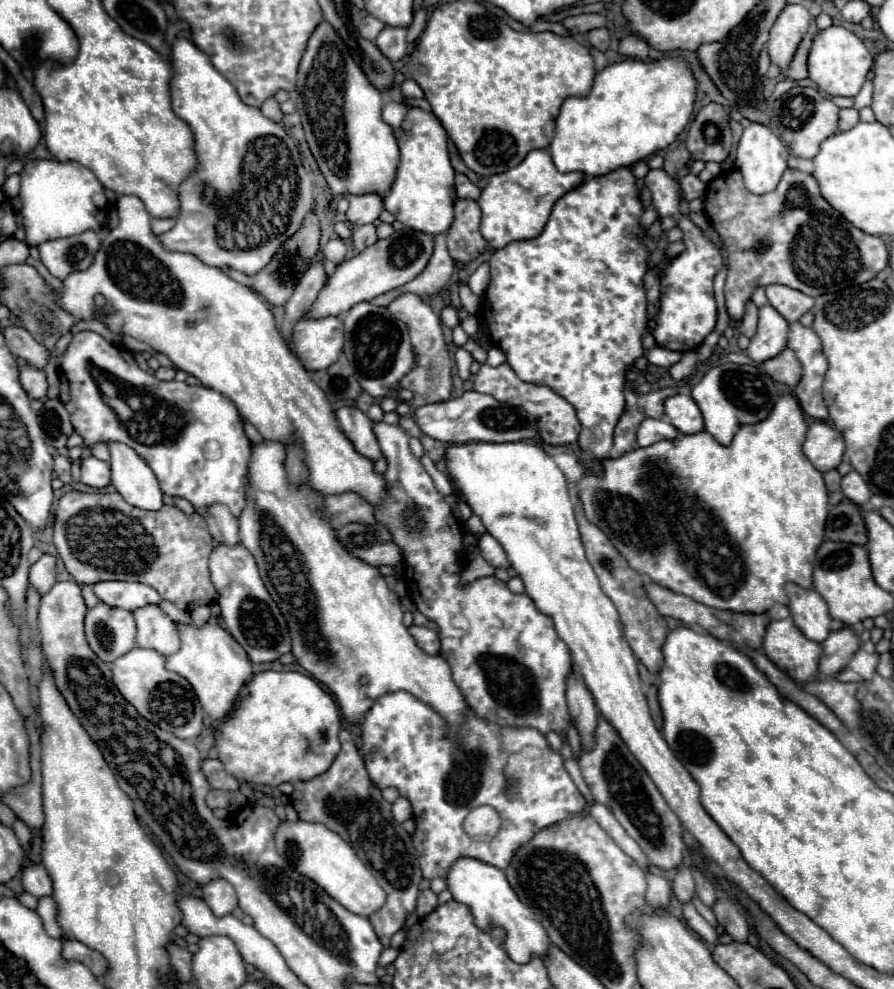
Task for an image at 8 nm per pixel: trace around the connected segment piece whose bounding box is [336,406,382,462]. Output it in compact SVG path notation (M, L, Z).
M342 406L336 410L336 418L342 432L346 432L360 454L368 456L374 462L382 456L372 430L372 422L362 410L358 410L356 406Z

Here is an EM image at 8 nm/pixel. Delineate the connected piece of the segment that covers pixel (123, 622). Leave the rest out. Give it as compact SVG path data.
M98 604L88 610L84 628L90 648L102 662L110 664L136 646L136 624L128 610Z

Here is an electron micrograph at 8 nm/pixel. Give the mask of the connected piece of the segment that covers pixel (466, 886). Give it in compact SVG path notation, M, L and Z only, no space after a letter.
M460 858L448 872L448 890L452 892L454 900L460 904L466 904L474 916L474 922L484 932L492 932L496 926L506 932L506 938L502 942L502 948L508 952L508 956L518 962L526 964L532 956L546 958L550 950L550 938L546 936L546 930L542 928L542 922L514 896L514 890L510 888L510 882L506 880L506 874L490 864L484 864L474 858Z

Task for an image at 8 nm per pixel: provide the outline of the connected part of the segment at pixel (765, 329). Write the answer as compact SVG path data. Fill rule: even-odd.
M762 306L756 336L750 340L750 346L746 352L754 362L762 364L778 356L780 352L784 352L788 346L786 340L788 340L786 318L780 316L772 306Z

